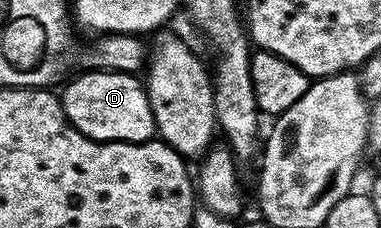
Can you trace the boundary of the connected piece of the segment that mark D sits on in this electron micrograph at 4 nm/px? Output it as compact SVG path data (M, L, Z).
M85 71L65 90L60 90L65 118L84 137L93 141L147 141L154 136L149 95L144 84L132 73Z

